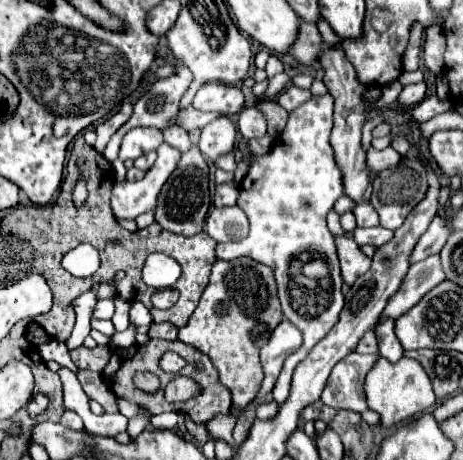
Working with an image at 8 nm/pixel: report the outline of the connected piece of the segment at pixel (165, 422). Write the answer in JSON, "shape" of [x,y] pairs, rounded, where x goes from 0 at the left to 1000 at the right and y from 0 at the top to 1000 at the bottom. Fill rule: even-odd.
{"shape":[[[363,896],[328,902],[324,924],[328,924],[333,933],[376,933],[376,928],[380,928],[380,915],[384,915],[384,902],[376,896]]]}

